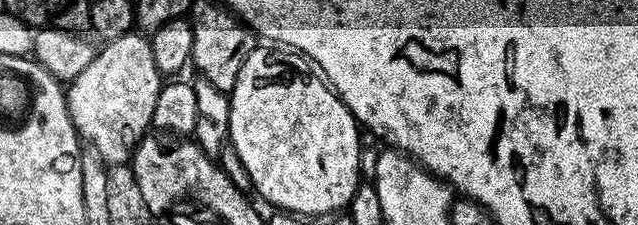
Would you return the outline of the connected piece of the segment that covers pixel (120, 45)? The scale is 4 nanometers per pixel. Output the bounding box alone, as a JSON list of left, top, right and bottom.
[65,33,164,168]

